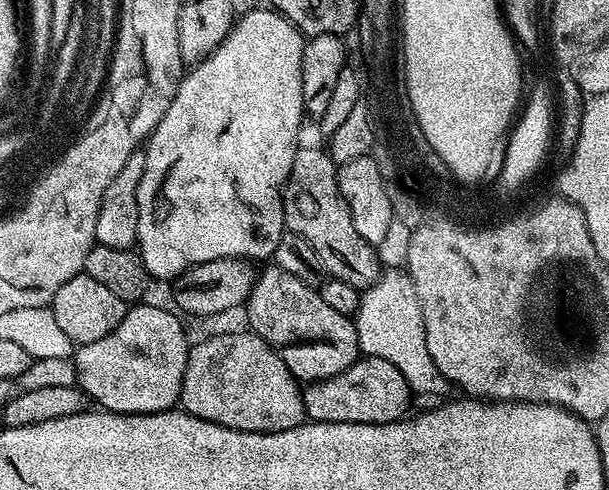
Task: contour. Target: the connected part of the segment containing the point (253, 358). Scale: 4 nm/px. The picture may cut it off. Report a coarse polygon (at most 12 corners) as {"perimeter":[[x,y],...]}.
{"perimeter":[[254,332],[187,351],[187,413],[254,434],[302,426],[303,392]]}

